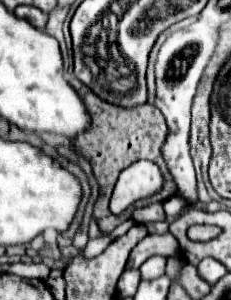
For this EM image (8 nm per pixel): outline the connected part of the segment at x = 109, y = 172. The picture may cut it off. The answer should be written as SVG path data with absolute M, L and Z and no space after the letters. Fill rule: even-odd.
M80 86L78 94L82 94L82 100L88 106L88 112L92 116L92 126L90 126L88 132L80 134L74 140L74 146L80 148L90 158L94 174L100 182L100 198L94 206L94 218L96 218L100 230L104 234L110 234L124 220L118 220L118 216L112 216L112 212L108 210L108 200L110 200L110 194L112 194L112 188L116 184L118 174L124 168L128 168L130 164L144 158L144 160L150 160L150 162L160 166L166 184L164 184L164 190L158 194L158 202L164 202L164 200L168 200L170 196L176 194L176 182L174 182L174 178L172 178L172 174L170 174L170 170L168 170L168 166L162 158L162 146L166 142L168 128L166 128L166 120L164 120L162 112L158 108L154 108L152 104L142 104L142 106L132 106L132 108L114 106L114 104L102 100L102 98L98 98L86 86ZM102 192L104 192L104 196L102 196Z

